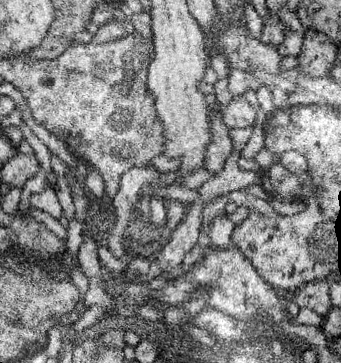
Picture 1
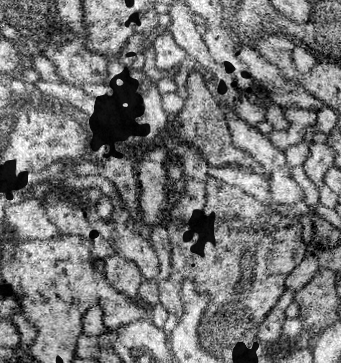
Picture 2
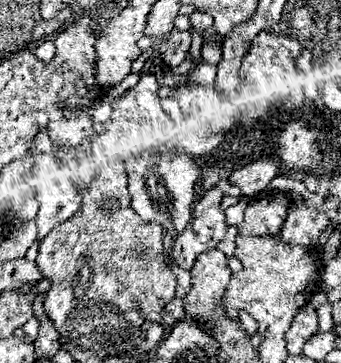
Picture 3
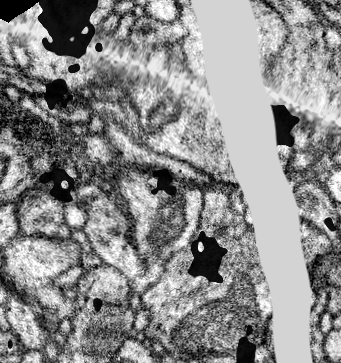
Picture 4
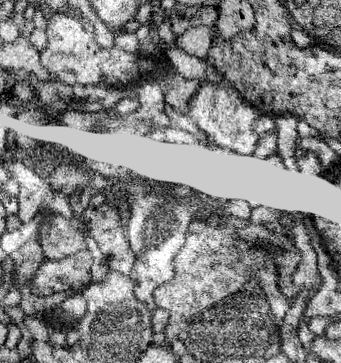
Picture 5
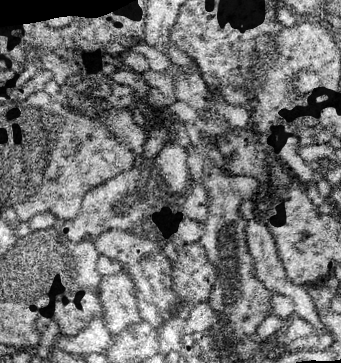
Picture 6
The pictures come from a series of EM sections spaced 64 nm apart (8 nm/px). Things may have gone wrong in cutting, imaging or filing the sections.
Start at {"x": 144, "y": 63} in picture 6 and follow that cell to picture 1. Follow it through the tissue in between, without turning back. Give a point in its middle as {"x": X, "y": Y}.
{"x": 15, "y": 171}

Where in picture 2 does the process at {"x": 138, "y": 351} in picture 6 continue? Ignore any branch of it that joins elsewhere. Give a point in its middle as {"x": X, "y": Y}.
{"x": 27, "y": 220}

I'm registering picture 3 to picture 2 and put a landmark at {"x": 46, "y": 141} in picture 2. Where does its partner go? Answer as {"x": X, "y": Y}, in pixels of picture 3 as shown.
{"x": 288, "y": 144}

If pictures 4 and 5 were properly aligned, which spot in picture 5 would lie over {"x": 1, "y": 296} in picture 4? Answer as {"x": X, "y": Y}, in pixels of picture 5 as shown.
{"x": 14, "y": 310}

